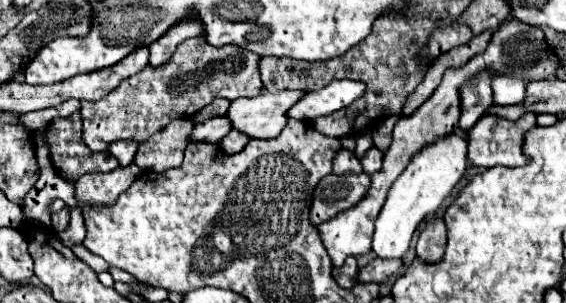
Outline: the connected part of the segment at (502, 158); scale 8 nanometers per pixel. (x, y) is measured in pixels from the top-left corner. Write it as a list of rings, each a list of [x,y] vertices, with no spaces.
[[[526,113],[522,115],[520,121],[508,121],[498,115],[484,115],[468,133],[468,159],[476,167],[494,167],[494,165],[504,165],[504,167],[520,167],[528,163],[528,157],[524,155],[524,135],[536,127],[536,115]]]

